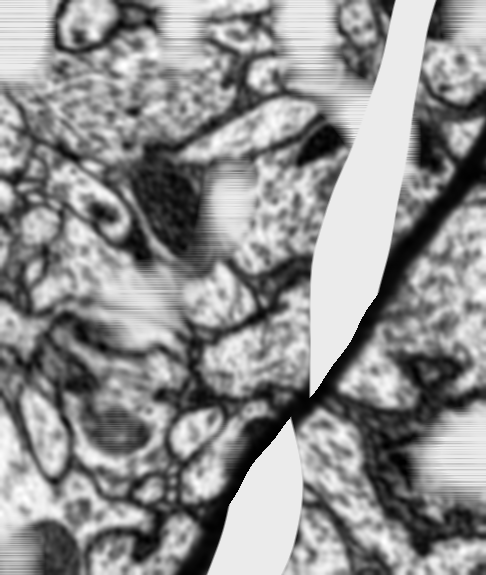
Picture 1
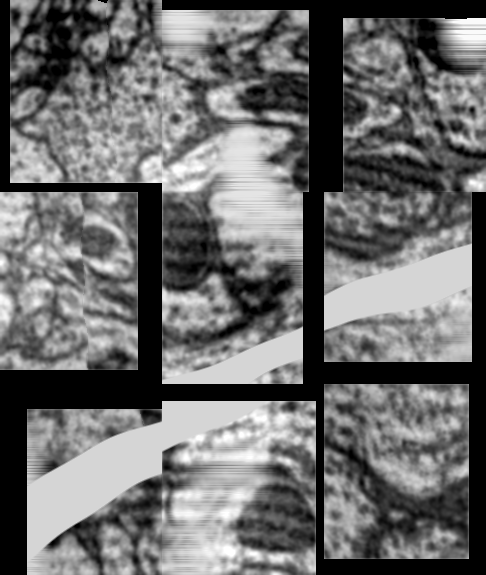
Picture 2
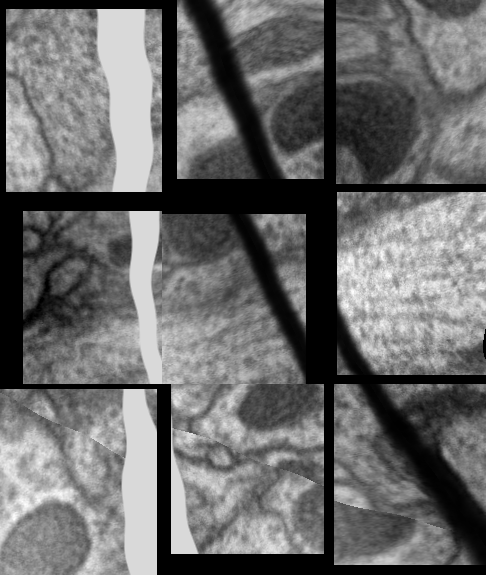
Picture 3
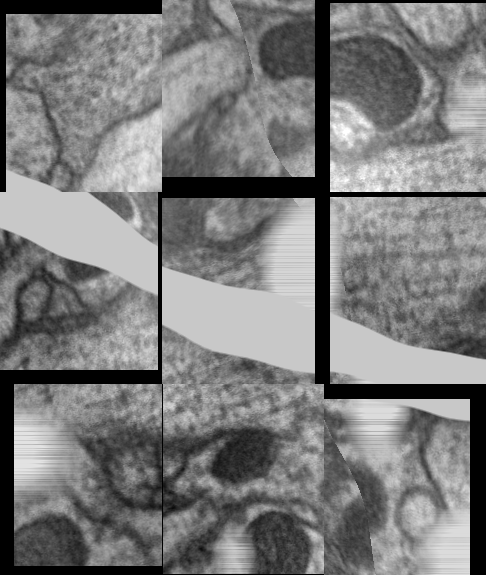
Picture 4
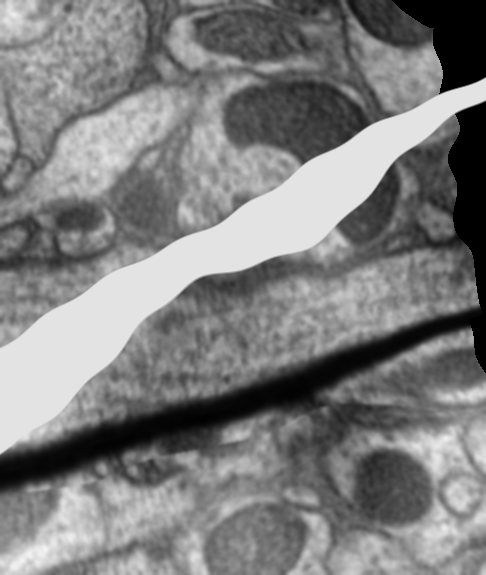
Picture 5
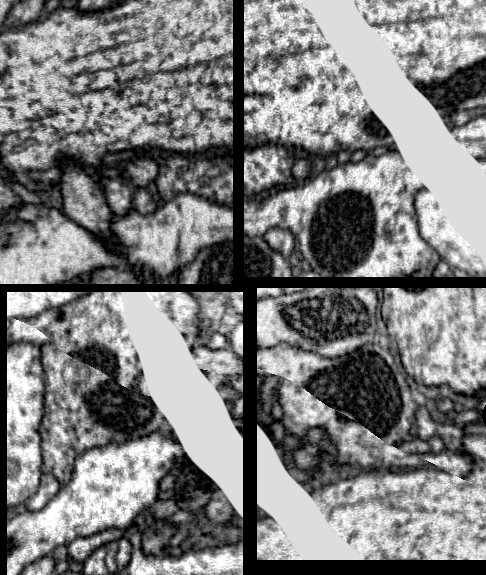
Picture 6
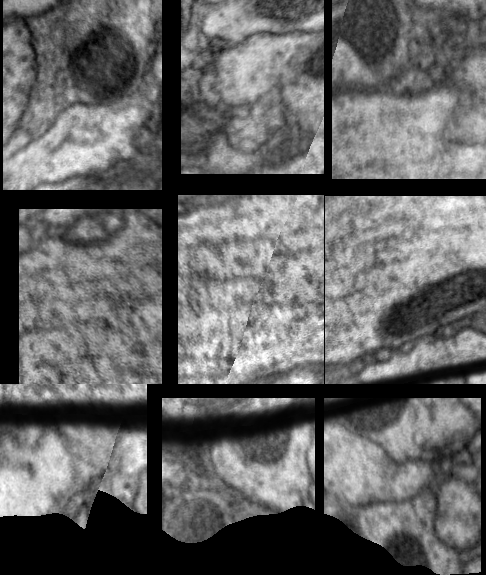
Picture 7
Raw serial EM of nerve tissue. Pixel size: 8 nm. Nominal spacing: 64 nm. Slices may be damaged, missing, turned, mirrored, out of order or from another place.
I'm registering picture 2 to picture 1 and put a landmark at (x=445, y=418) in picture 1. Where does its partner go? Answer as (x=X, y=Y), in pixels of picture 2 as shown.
(x=456, y=499)

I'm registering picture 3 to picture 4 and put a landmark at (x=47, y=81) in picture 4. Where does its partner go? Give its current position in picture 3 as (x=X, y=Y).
(x=28, y=65)

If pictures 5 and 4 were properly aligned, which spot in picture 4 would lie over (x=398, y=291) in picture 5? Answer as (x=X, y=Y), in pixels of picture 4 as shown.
(x=420, y=175)

